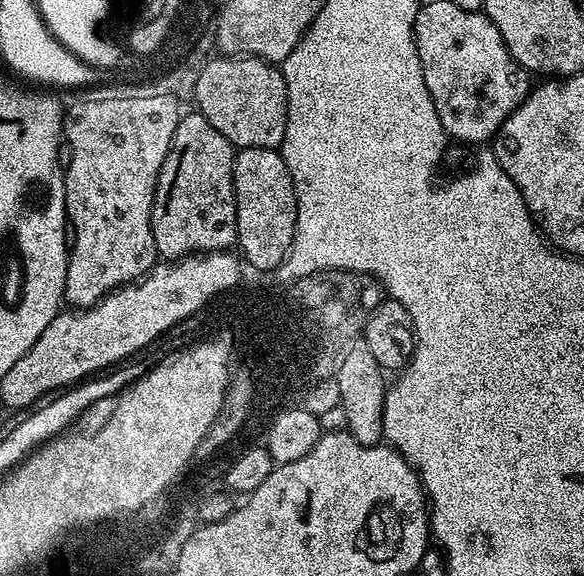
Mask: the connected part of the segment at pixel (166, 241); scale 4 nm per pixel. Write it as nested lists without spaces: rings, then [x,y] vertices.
[[[191,113],[179,118],[158,174],[150,210],[152,237],[163,260],[185,259],[187,255],[207,251],[230,251],[237,244],[235,154],[236,148],[216,133],[204,116]]]

